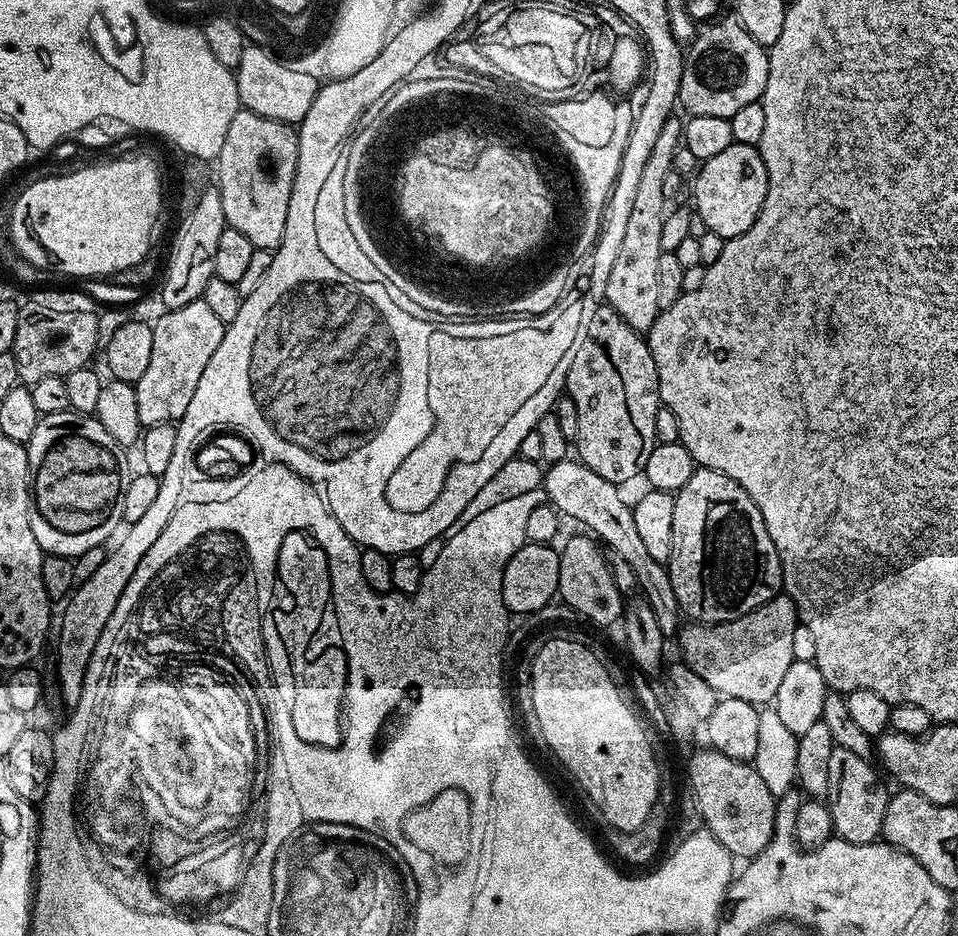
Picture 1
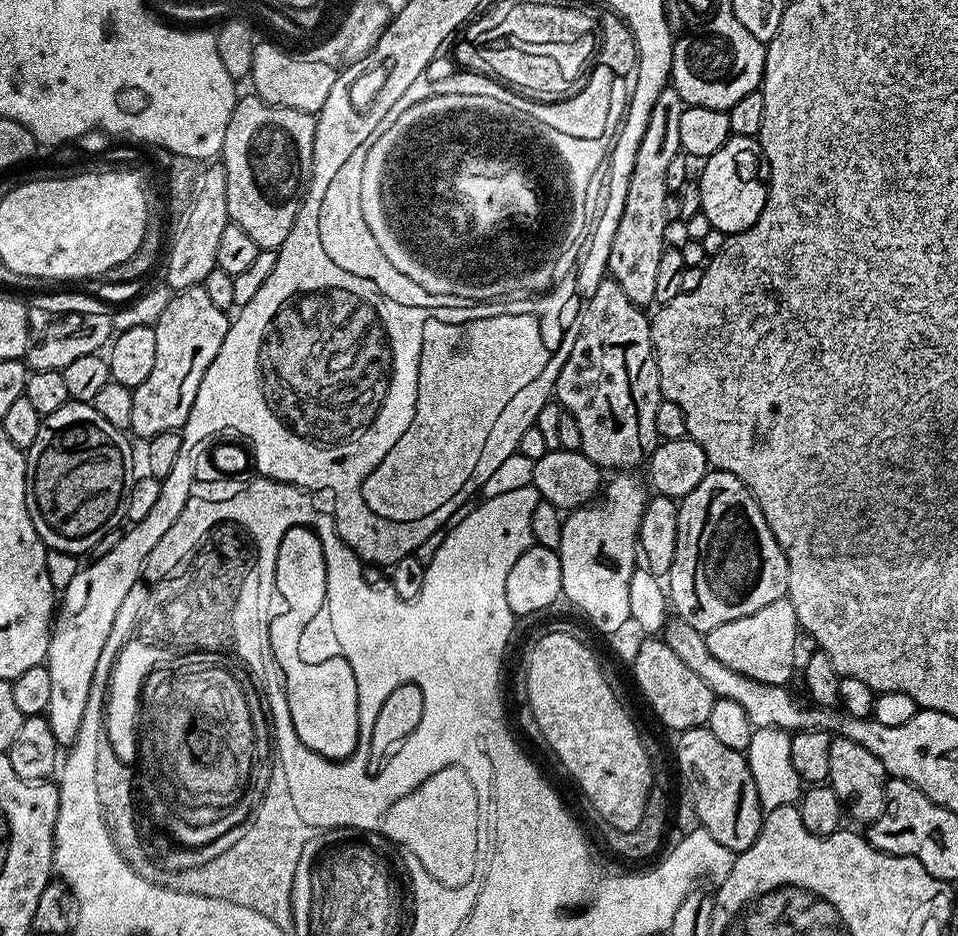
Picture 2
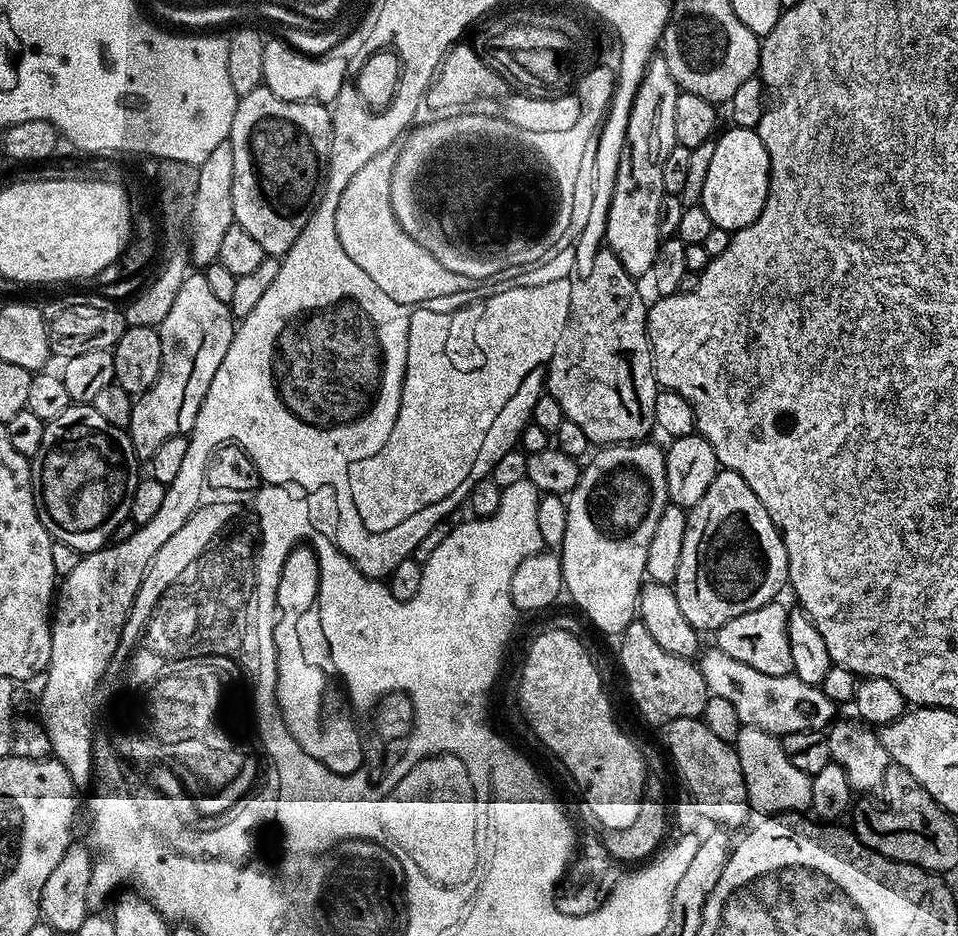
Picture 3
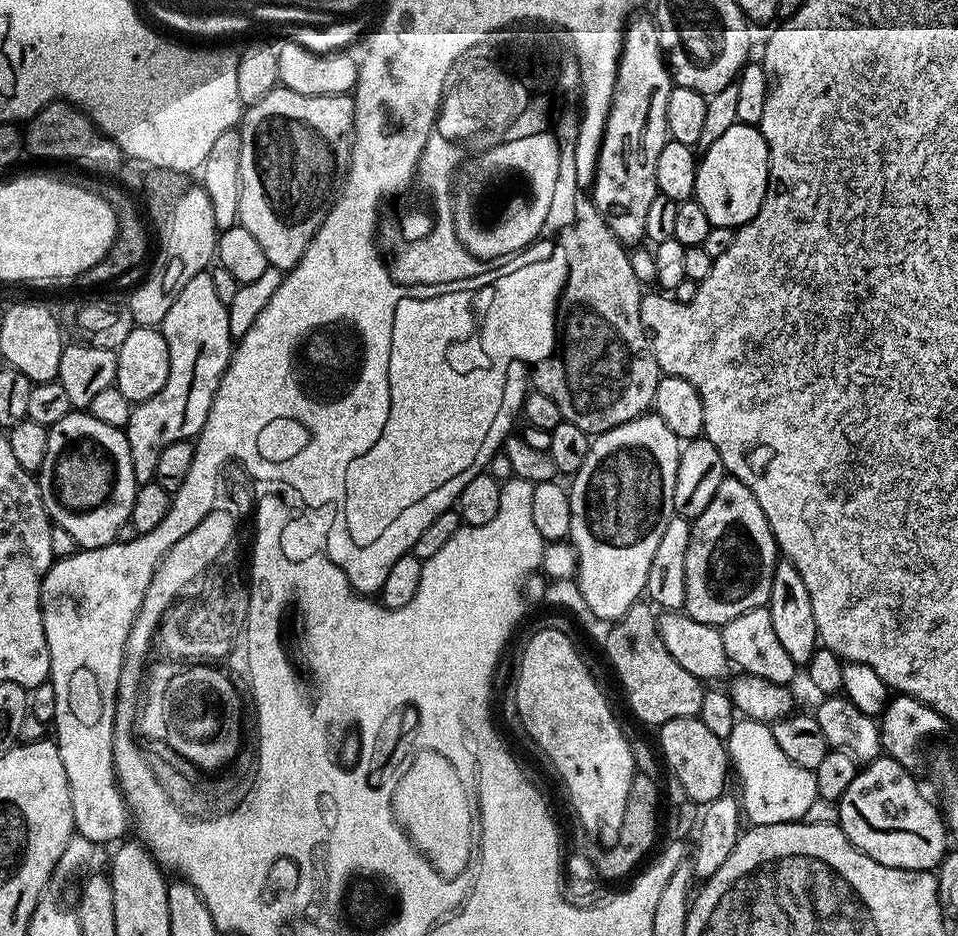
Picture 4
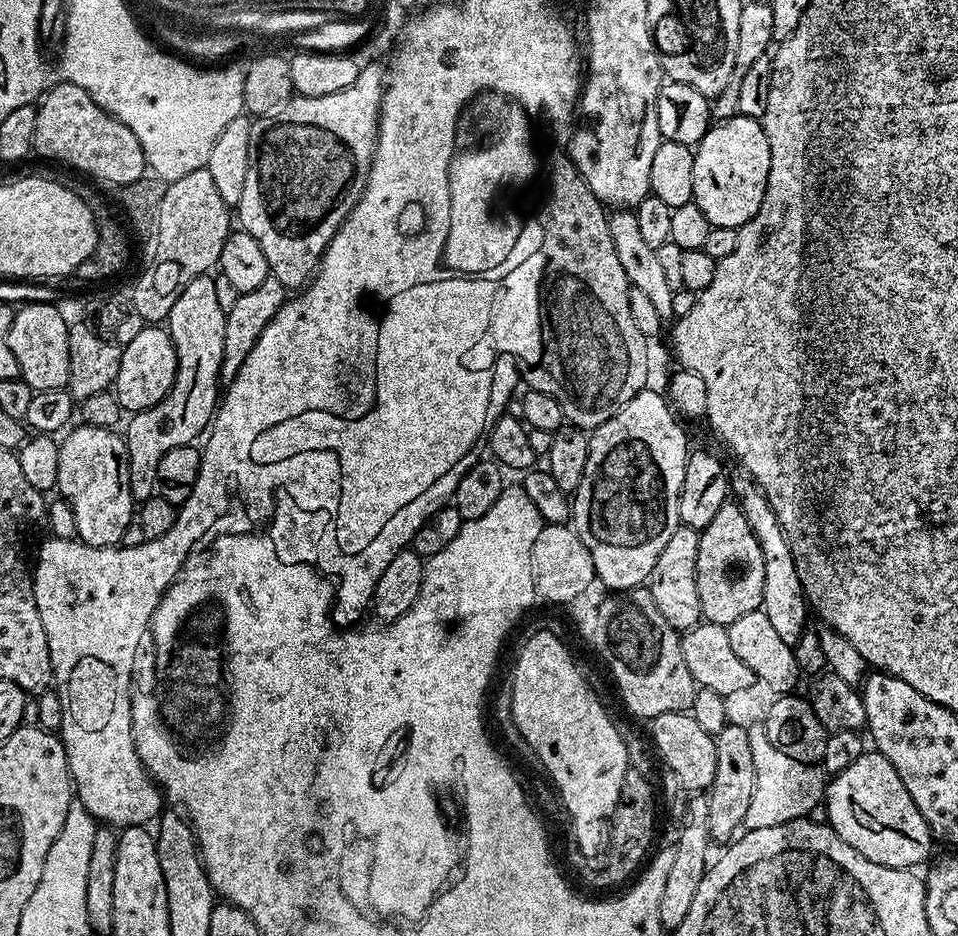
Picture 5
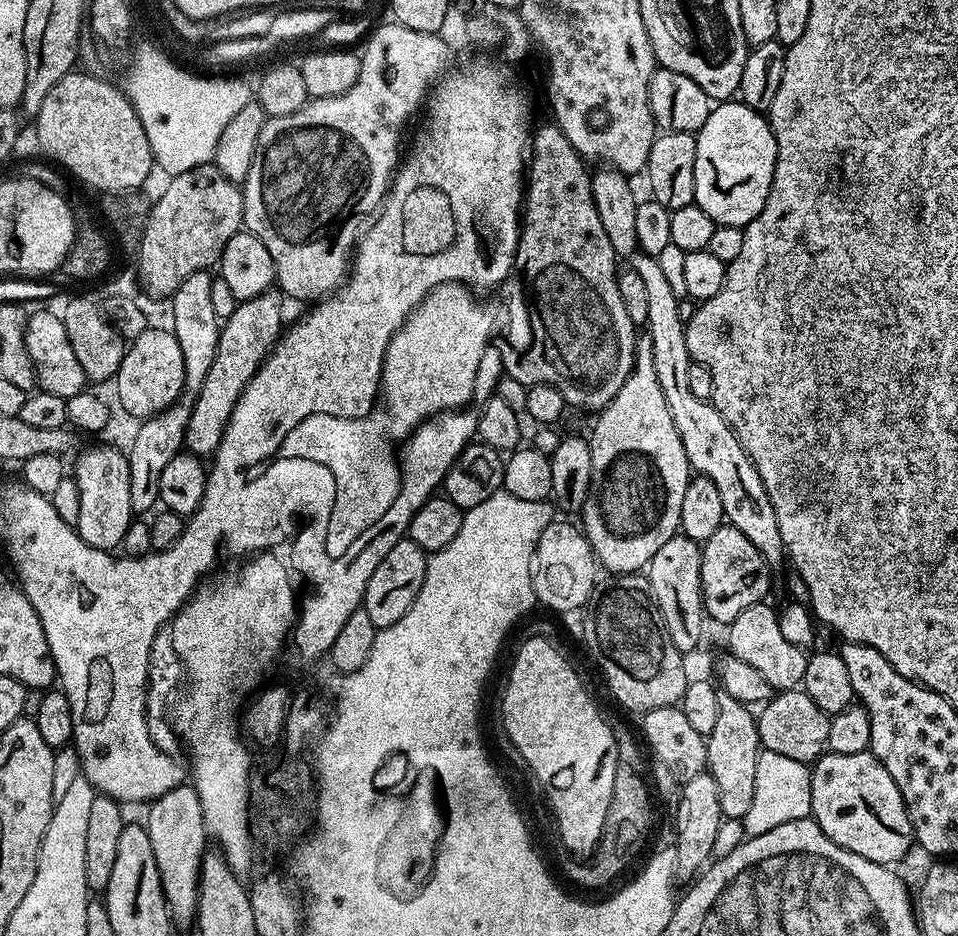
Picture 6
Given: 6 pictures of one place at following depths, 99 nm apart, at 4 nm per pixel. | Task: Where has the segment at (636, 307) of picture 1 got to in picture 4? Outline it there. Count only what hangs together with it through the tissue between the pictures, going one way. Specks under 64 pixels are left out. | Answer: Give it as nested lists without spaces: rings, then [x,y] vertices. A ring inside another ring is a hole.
[[[636,14],[624,29],[624,49],[616,65],[616,84],[612,87],[612,100],[608,116],[604,119],[604,136],[596,156],[596,175],[590,185],[590,199],[602,214],[606,226],[625,246],[641,243],[648,228],[648,215],[652,203],[658,200],[654,169],[658,154],[668,141],[666,102],[674,86],[672,73],[660,46],[660,33],[651,15]]]

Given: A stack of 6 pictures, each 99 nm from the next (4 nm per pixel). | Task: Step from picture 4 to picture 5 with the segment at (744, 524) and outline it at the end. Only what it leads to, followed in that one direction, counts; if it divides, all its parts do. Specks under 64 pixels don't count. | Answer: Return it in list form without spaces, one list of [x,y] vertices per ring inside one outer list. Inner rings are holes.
[[[726,502],[714,514],[698,542],[698,598],[701,617],[709,624],[733,624],[742,614],[757,611],[763,602],[762,547],[738,504]]]

